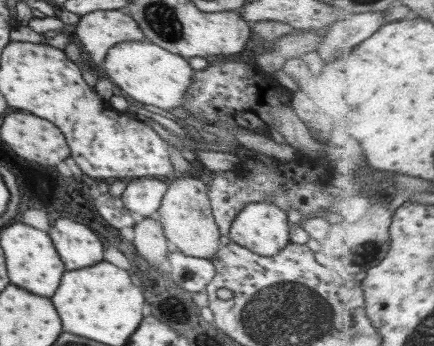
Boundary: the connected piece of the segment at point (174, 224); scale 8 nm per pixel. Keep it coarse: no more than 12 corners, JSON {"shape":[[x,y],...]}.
{"shape":[[180,175],[155,215],[174,248],[212,258],[218,227],[207,184]]}

